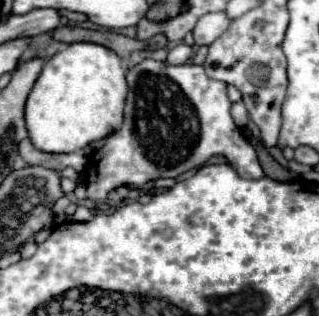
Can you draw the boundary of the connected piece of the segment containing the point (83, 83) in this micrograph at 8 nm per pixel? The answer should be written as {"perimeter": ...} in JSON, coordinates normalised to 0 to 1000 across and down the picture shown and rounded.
{"perimeter":[[[223,136],[204,161],[166,174],[141,199],[110,275],[91,294],[78,332],[88,434],[122,478],[141,484],[229,484],[241,472],[260,472],[298,446],[342,434],[379,402],[392,307],[398,263],[373,174],[304,136]]]}

